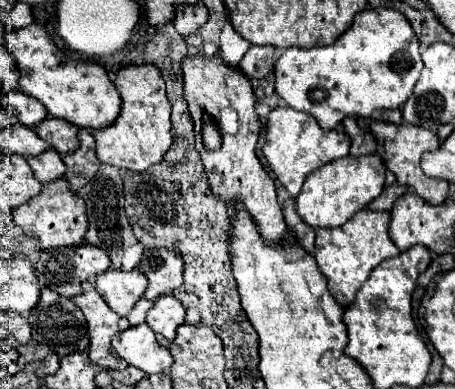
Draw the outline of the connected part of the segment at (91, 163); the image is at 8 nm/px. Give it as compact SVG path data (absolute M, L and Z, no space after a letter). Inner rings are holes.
M80 130L78 132L78 140L80 146L76 148L76 152L70 152L64 156L64 164L66 164L66 174L64 178L68 180L72 192L78 192L82 186L86 186L94 174L98 172L98 158L94 152L94 136L90 130Z

